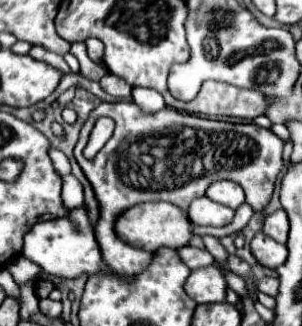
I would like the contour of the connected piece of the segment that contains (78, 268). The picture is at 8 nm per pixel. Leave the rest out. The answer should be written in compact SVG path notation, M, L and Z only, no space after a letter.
M85 204L71 210L69 218L57 218L47 222L37 222L25 236L23 256L33 260L43 268L45 274L61 276L61 278L79 278L79 276L93 276L93 274L115 274L101 256L95 228L89 222Z

